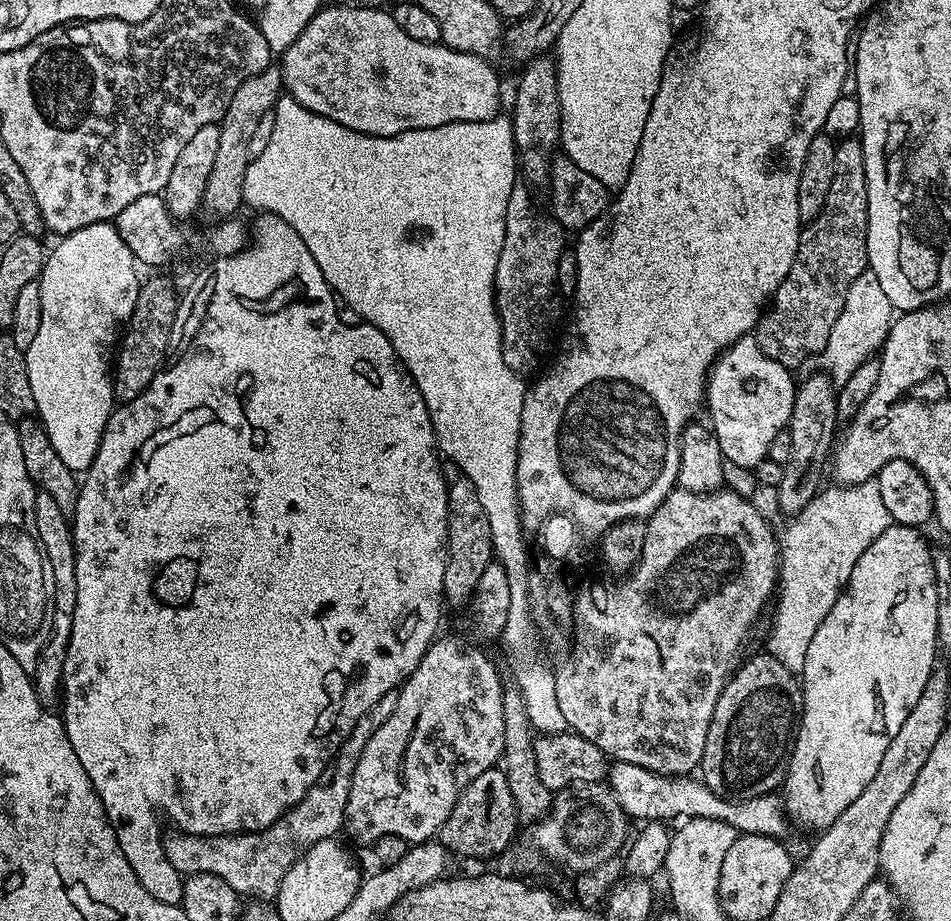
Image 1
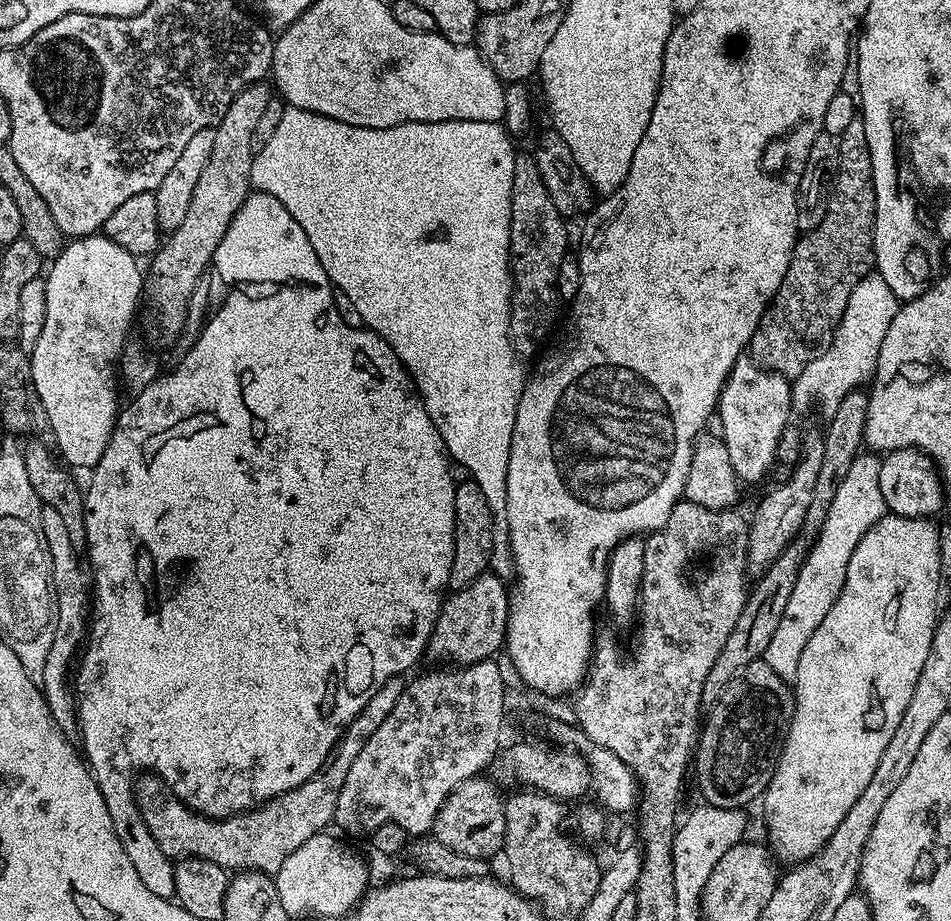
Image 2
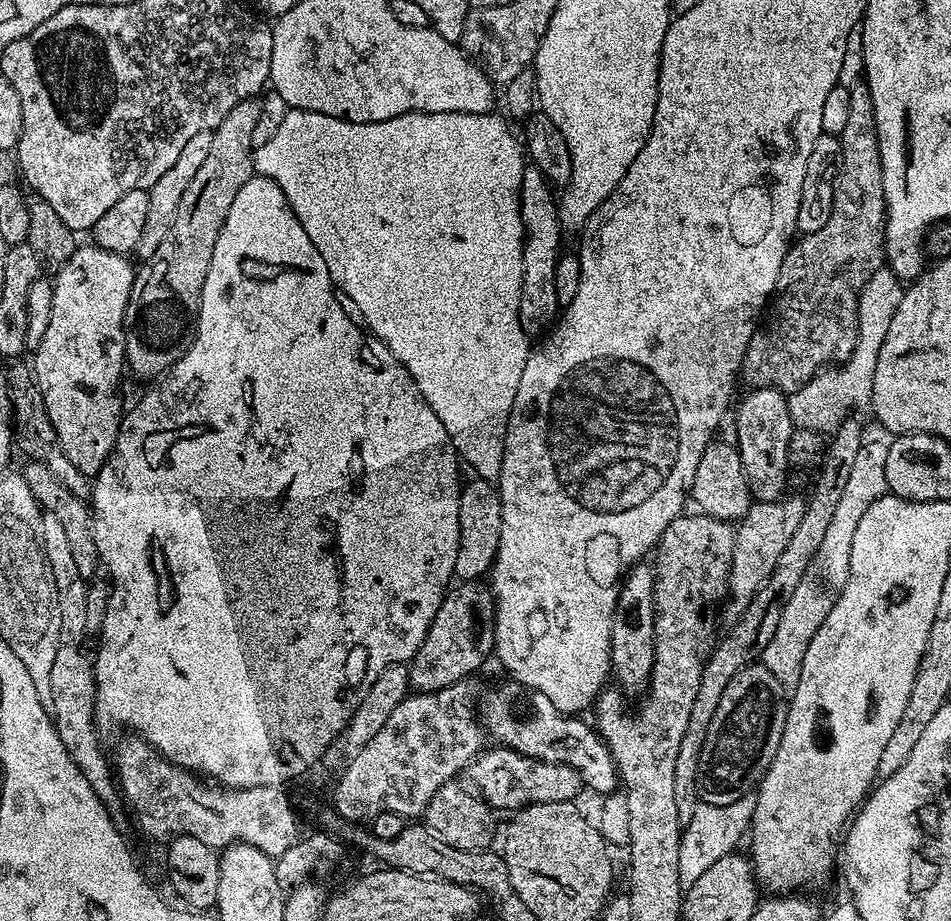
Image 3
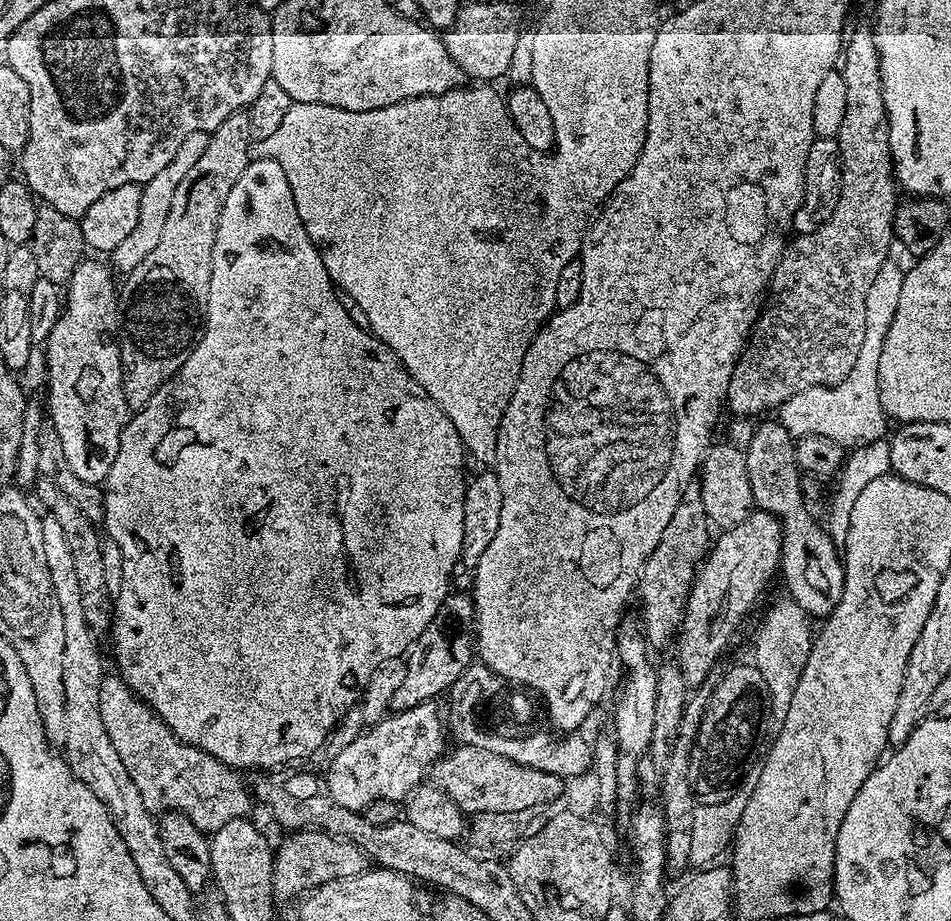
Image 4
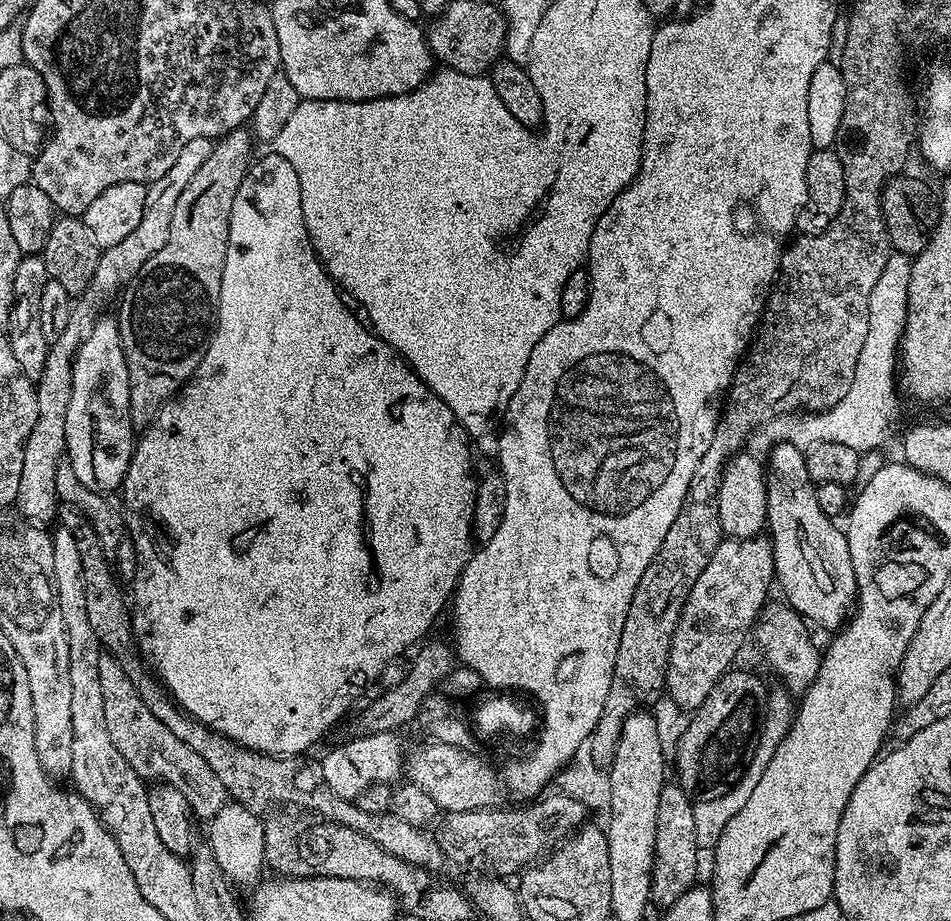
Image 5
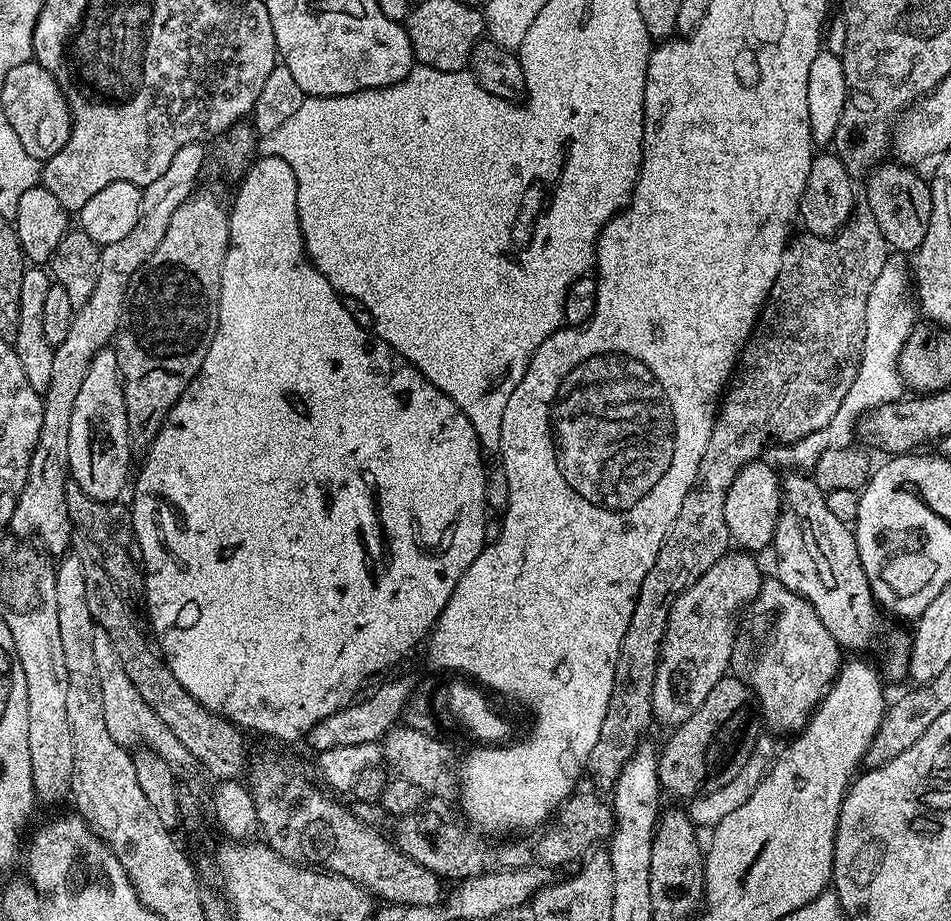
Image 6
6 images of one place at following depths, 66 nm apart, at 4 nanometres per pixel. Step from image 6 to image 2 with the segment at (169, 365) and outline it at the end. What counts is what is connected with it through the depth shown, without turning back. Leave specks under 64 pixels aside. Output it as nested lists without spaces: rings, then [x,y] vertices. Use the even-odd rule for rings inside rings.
[[[267,83],[246,86],[230,102],[230,110],[216,125],[214,150],[210,150],[210,162],[194,186],[194,198],[190,198],[190,210],[182,226],[174,230],[161,243],[158,251],[151,257],[152,265],[146,268],[146,283],[143,295],[148,300],[148,332],[164,344],[172,340],[184,328],[184,319],[188,316],[188,307],[192,304],[192,295],[200,284],[200,279],[209,271],[212,255],[222,242],[234,214],[244,205],[252,188],[252,139],[266,106],[274,98]]]

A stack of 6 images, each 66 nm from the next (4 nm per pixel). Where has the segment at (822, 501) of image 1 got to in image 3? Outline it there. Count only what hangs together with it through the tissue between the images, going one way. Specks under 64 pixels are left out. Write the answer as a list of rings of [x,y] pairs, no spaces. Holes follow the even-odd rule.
[[[869,439],[860,447],[858,454],[854,458],[854,467],[850,470],[850,479],[846,481],[846,490],[842,490],[842,499],[838,501],[838,507],[834,510],[834,518],[830,518],[830,526],[826,526],[826,538],[822,538],[822,546],[818,553],[818,566],[820,562],[820,580],[824,584],[819,584],[813,578],[805,578],[794,594],[790,594],[790,602],[786,602],[786,610],[782,610],[782,618],[778,618],[778,627],[774,630],[774,638],[766,645],[766,650],[762,653],[762,663],[770,674],[774,674],[776,684],[779,687],[794,690],[800,681],[802,674],[802,662],[806,658],[806,648],[810,646],[810,638],[818,634],[818,626],[826,622],[826,614],[830,614],[834,603],[834,594],[838,594],[846,586],[848,575],[850,574],[850,546],[854,542],[854,530],[858,530],[858,522],[862,519],[862,514],[866,514],[868,507],[888,492],[886,482],[886,456],[888,454],[889,441]]]

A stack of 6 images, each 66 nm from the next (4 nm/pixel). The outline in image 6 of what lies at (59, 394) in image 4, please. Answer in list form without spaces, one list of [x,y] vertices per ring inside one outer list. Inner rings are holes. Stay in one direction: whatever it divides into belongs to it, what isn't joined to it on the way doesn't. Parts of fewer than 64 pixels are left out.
[[[111,347],[101,348],[90,362],[90,370],[86,370],[86,378],[82,378],[82,386],[78,389],[78,399],[74,401],[74,414],[70,414],[70,442],[68,443],[68,471],[74,483],[90,498],[116,502],[121,499],[120,491],[124,483],[129,483],[128,463],[132,460],[134,449],[128,439],[128,423],[126,422],[126,402],[124,401],[124,382],[120,379],[120,367],[115,351]]]

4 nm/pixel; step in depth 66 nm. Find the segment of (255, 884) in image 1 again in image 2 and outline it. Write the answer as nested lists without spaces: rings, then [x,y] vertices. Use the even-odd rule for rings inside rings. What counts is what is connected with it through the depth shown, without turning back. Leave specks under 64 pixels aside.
[[[400,676],[390,678],[362,706],[362,710],[350,722],[350,726],[335,749],[334,755],[329,759],[326,767],[317,772],[312,779],[306,781],[281,796],[274,797],[259,808],[253,808],[238,816],[227,818],[209,818],[187,808],[181,800],[176,799],[168,791],[159,776],[144,774],[135,781],[136,804],[140,807],[142,818],[154,834],[154,842],[158,842],[158,850],[173,862],[185,858],[214,862],[218,866],[229,870],[251,870],[274,874],[285,862],[290,854],[302,846],[312,835],[323,833],[336,819],[338,794],[342,794],[342,782],[346,782],[346,774],[358,758],[362,746],[370,742],[370,734],[390,718],[390,710],[398,706],[398,698],[402,698],[406,687]]]

